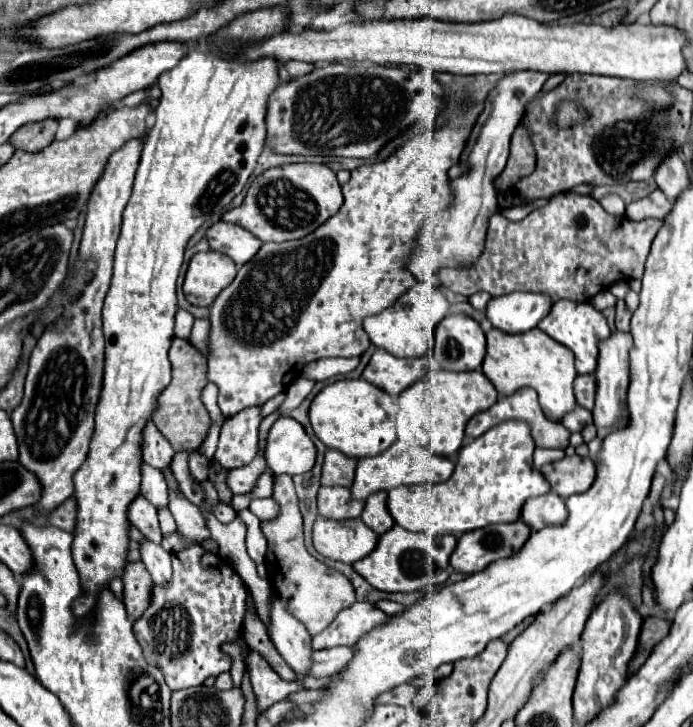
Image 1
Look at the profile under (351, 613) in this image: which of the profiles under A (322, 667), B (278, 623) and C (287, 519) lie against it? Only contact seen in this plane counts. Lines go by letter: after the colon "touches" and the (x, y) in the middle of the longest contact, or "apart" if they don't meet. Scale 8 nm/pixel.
A: touches (331, 647)
B: touches (310, 644)
C: touches (334, 618)

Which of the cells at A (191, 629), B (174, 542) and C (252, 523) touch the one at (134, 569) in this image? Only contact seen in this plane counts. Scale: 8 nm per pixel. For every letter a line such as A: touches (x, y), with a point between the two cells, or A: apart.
A: touches (147, 606)
B: apart
C: apart

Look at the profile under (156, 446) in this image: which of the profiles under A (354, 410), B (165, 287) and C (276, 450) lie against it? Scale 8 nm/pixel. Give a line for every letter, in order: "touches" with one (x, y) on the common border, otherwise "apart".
A: apart
B: touches (142, 440)
C: apart

